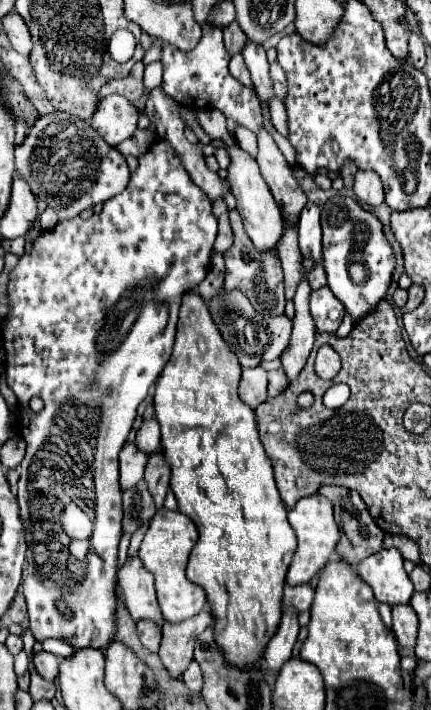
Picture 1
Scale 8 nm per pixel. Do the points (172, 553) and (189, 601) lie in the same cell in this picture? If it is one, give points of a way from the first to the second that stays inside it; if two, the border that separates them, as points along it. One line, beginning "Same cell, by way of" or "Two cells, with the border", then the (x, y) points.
Same cell, by way of (173, 579)

